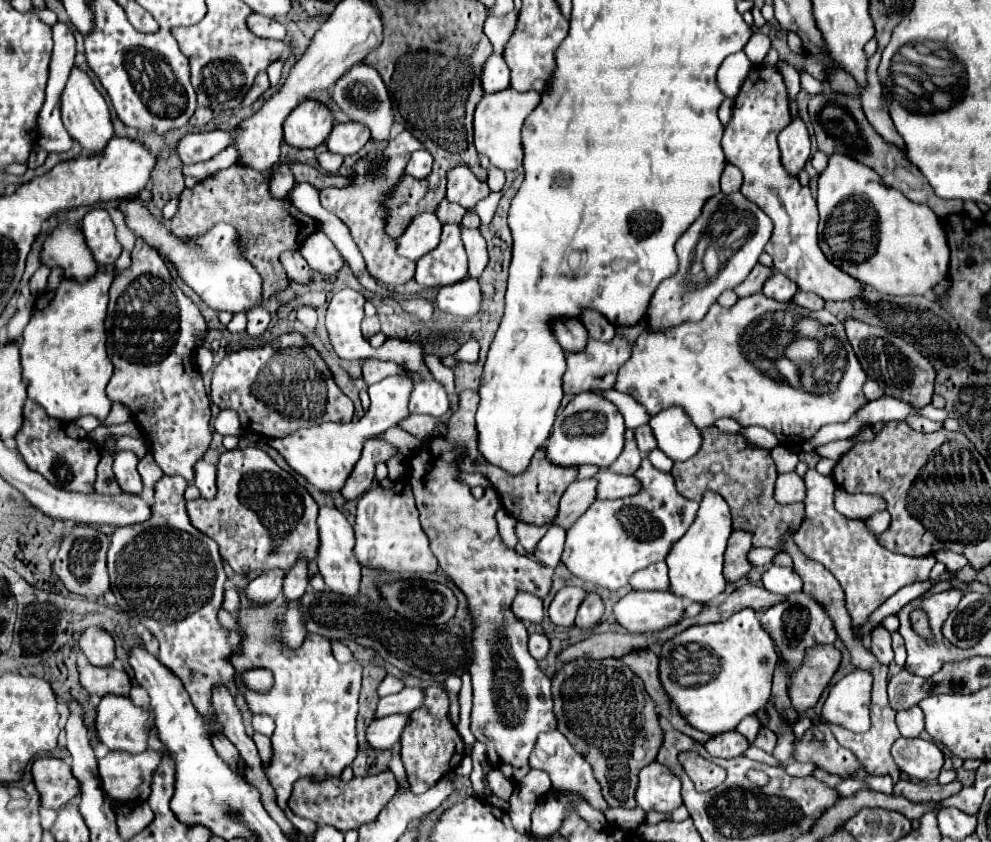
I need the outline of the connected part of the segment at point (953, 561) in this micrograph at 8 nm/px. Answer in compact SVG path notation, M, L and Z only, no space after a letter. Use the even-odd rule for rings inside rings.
M947 549L937 551L935 553L935 559L939 563L943 563L945 565L945 571L949 571L949 573L955 573L955 571L959 571L959 569L963 569L967 565L967 559L963 555L953 553L953 551L947 551Z

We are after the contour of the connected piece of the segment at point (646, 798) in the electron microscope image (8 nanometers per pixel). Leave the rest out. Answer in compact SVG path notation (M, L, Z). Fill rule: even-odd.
M649 763L639 773L635 801L645 811L673 811L681 801L681 781L665 765Z

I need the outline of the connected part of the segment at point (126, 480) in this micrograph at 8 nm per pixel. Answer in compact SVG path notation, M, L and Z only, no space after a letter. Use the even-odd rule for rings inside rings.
M119 451L115 455L115 463L113 463L113 473L115 473L115 479L121 487L123 493L129 493L129 495L141 495L143 491L143 483L141 483L141 477L137 473L137 455L133 451Z

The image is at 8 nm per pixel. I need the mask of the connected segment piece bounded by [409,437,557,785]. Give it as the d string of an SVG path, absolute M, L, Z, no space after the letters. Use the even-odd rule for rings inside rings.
M429 437L421 449L411 455L409 467L415 473L423 473L423 487L415 491L415 499L431 551L439 567L465 593L473 619L473 663L469 665L473 681L471 733L477 741L487 745L487 761L503 771L513 785L519 785L529 773L527 757L537 735L557 729L557 719L553 715L551 679L543 675L531 657L527 649L529 633L511 611L511 605L521 591L545 599L551 591L555 569L539 563L535 557L517 555L503 545L495 523L495 513L501 509L499 493L487 489L483 499L475 499L469 485L457 481L461 473L459 461L463 457L465 445L453 447L445 437Z

